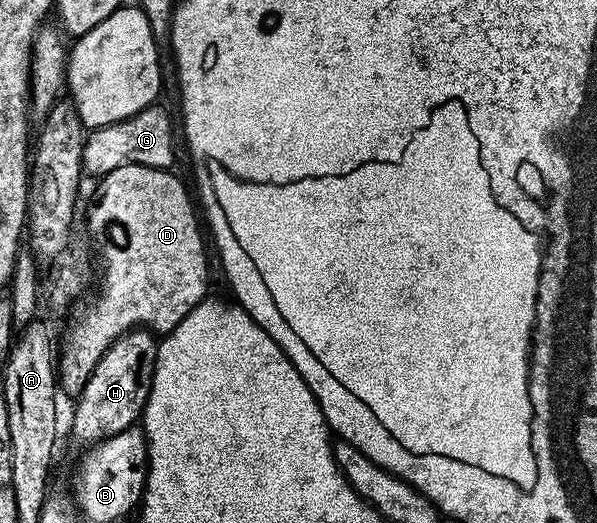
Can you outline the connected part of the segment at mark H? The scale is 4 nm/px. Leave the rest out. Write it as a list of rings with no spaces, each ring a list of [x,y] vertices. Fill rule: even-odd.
[[[138,328],[124,333],[103,353],[102,359],[95,365],[90,379],[87,380],[83,391],[76,399],[78,403],[72,417],[72,437],[76,442],[84,444],[84,447],[91,447],[106,438],[120,434],[139,422],[143,416],[145,404],[149,399],[150,387],[153,383],[158,345],[157,336],[151,330]]]

